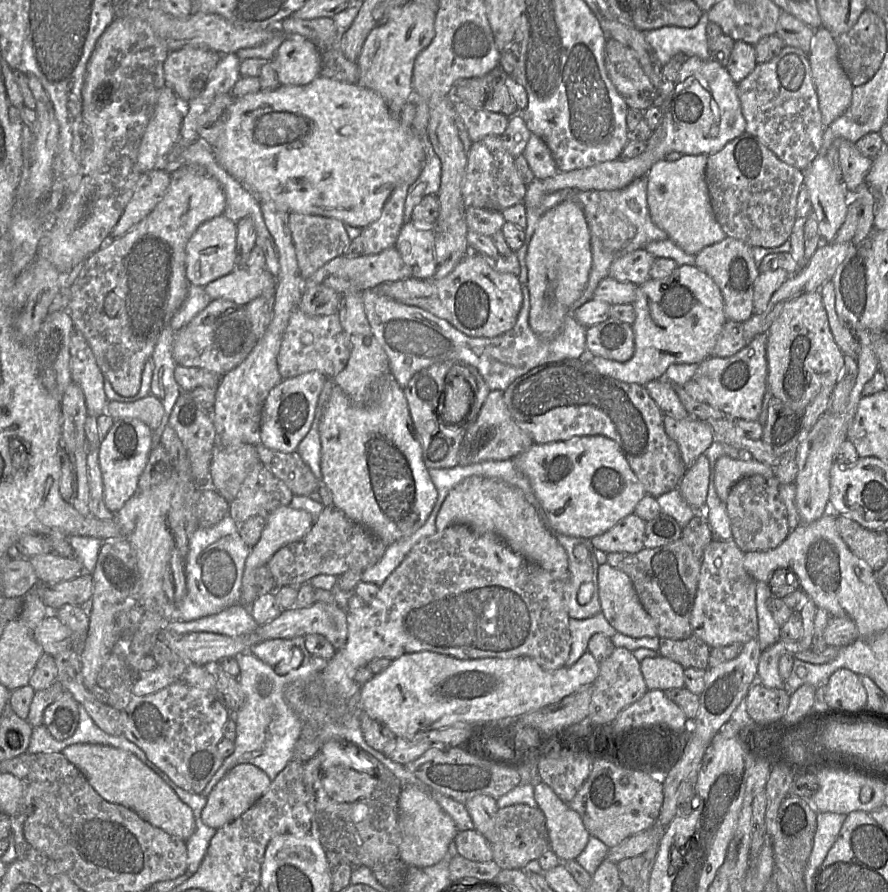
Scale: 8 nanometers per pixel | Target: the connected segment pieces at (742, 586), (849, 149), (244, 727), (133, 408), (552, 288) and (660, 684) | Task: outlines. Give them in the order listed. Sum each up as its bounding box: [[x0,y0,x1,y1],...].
[[690,539,757,648],[839,139,872,194],[200,651,321,797],[106,394,165,430],[526,197,592,339],[640,657,685,691]]

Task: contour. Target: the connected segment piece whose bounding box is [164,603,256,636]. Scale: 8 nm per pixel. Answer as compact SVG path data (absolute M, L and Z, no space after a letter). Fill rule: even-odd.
M237 603L221 612L192 621L167 620L164 629L182 635L191 632L211 632L227 636L250 633L255 628L250 609Z

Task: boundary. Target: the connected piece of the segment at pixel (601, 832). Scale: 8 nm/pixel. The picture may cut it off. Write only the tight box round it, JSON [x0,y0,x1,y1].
[568,755,664,848]

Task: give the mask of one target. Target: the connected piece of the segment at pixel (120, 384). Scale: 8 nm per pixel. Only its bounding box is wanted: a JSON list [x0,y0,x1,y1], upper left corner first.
[61,165,226,396]

